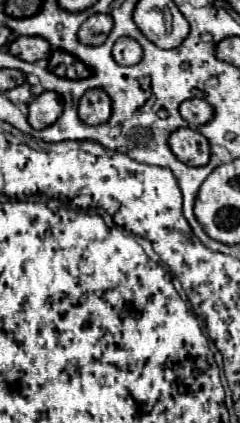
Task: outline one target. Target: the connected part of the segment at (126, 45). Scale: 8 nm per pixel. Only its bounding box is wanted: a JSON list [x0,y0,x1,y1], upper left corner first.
[112,37,142,65]

